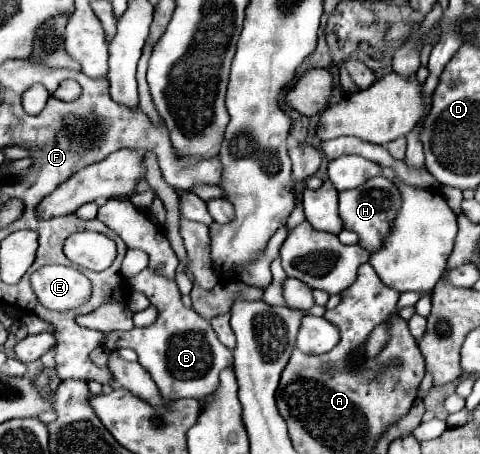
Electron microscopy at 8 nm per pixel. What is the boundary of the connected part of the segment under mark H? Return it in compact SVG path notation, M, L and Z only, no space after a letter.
M375 176L355 190L339 192L339 218L343 222L343 228L357 232L359 246L369 252L377 252L377 248L381 248L383 238L387 236L387 230L389 230L391 220L395 218L395 212L399 210L399 206L401 206L401 196L397 192L395 184L383 176Z

